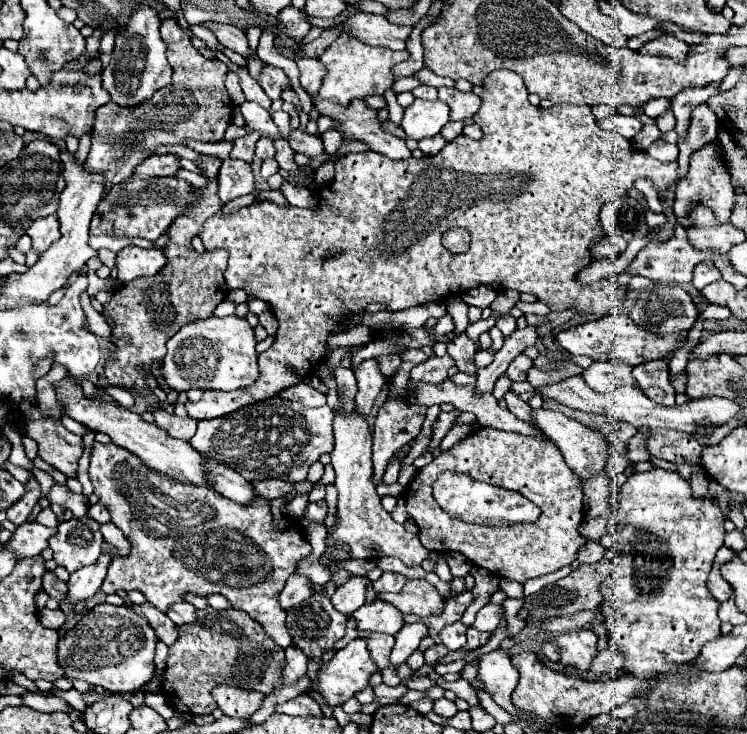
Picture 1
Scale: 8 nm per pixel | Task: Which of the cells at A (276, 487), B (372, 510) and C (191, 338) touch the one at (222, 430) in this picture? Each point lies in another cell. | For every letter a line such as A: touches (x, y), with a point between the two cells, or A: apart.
A: touches (274, 478)
B: touches (333, 430)
C: apart

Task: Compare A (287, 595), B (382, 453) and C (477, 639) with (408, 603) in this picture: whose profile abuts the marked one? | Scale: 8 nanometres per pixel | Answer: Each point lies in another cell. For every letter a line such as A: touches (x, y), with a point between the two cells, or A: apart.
A: apart
B: apart
C: apart

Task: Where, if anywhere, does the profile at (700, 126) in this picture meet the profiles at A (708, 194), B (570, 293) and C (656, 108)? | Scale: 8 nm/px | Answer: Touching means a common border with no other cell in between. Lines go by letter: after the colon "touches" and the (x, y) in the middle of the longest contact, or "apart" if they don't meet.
A: touches (693, 153)
B: touches (677, 168)
C: apart

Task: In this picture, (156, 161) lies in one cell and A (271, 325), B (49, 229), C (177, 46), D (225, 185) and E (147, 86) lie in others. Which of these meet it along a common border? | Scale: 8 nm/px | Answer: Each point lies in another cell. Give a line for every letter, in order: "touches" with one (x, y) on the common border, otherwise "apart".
A: apart
B: apart
C: touches (138, 164)
D: apart
E: apart

